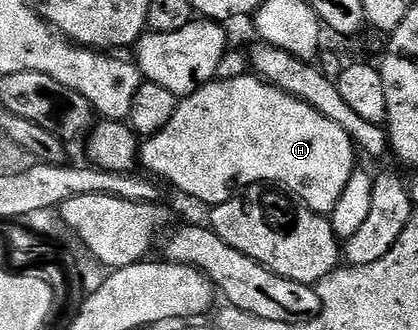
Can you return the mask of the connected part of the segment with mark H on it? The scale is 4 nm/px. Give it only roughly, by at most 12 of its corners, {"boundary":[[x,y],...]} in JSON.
{"boundary":[[258,77],[209,81],[140,165],[206,207],[281,187],[328,215],[354,140]]}

